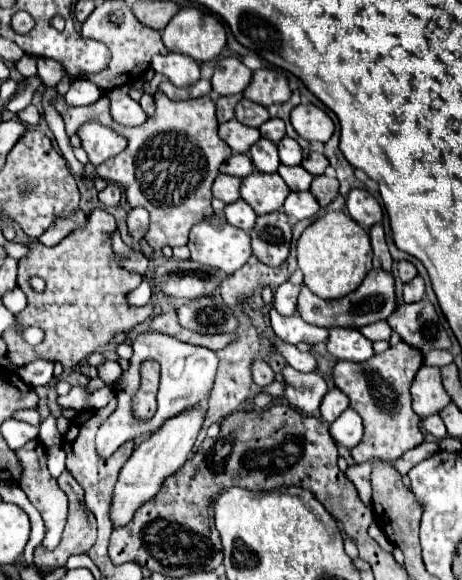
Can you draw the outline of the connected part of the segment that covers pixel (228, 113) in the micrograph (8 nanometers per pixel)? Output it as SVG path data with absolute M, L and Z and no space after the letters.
M238 94L238 96L214 96L216 116L218 116L220 124L234 118L234 106L238 104L240 98L242 98L242 94Z

